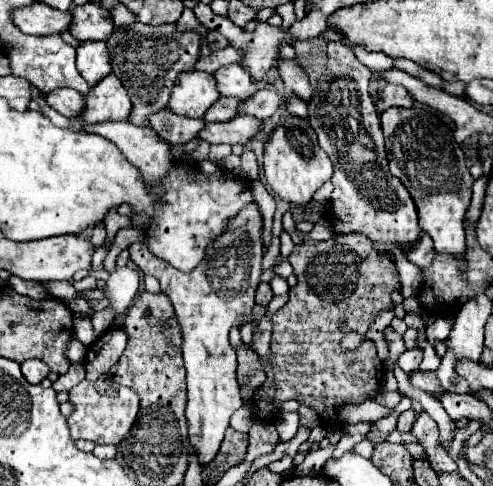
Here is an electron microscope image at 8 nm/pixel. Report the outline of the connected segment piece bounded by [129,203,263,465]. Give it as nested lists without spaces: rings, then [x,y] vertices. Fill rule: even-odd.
[[[255,203],[247,205],[243,213],[231,223],[223,237],[207,249],[205,259],[191,273],[181,273],[167,261],[149,253],[145,243],[129,247],[131,261],[161,283],[161,291],[171,299],[175,317],[183,331],[183,359],[187,367],[187,423],[189,443],[199,465],[209,465],[219,453],[225,429],[231,415],[243,405],[237,383],[237,357],[229,343],[229,329],[253,321],[251,309],[255,305],[255,291],[261,275],[263,241],[261,241],[261,213]]]

